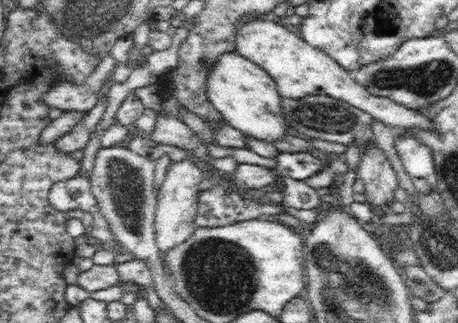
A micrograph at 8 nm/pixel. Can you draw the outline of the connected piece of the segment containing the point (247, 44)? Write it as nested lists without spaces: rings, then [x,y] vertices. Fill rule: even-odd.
[[[260,17],[246,23],[235,35],[236,53],[254,62],[266,72],[276,82],[281,98],[297,100],[310,95],[327,95],[369,113],[375,120],[392,126],[395,130],[415,127],[429,131],[433,129],[433,122],[425,118],[419,110],[408,109],[391,102],[387,97],[371,95],[367,88],[356,83],[350,73],[331,60],[331,57],[299,39],[295,33],[281,27],[281,23],[273,23],[272,17]]]

